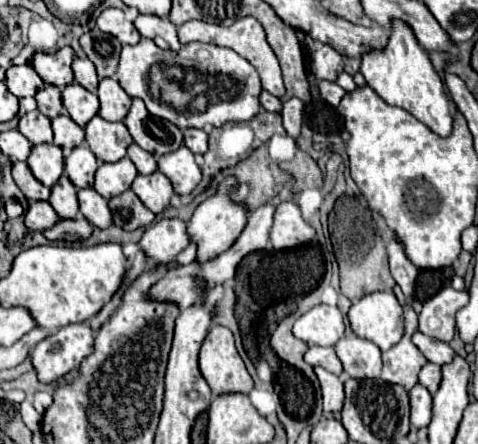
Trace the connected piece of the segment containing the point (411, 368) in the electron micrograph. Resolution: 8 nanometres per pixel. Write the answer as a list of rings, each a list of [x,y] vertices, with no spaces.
[[[405,298],[405,334],[403,338],[383,354],[381,378],[389,384],[401,384],[405,390],[411,390],[417,384],[417,374],[427,362],[421,350],[411,342],[413,332],[417,330],[417,314],[411,308],[411,300]]]

